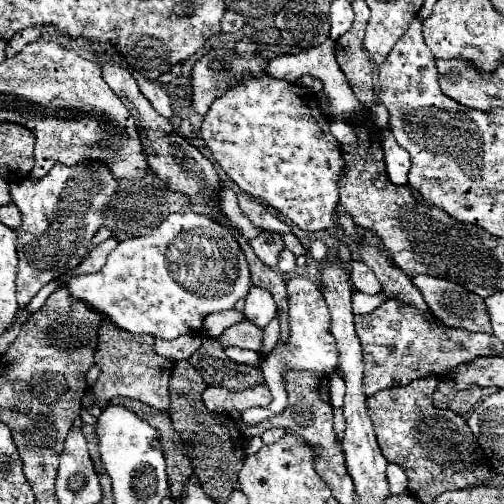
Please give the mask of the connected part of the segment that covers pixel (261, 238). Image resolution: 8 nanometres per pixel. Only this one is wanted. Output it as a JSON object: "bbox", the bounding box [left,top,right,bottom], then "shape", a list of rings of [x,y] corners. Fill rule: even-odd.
{"bbox":[251,232,285,268],"shape":[[[261,232],[259,236],[253,238],[251,248],[255,250],[255,254],[259,256],[261,262],[267,262],[271,268],[277,268],[277,260],[281,250],[285,248],[281,234],[275,232]]]}

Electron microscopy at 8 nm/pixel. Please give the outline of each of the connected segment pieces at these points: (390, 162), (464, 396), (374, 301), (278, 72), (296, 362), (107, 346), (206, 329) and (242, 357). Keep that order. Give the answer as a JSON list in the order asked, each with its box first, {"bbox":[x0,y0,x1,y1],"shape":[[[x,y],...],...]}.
[{"bbox":[381,130,411,186],"shape":[[[389,130],[381,132],[381,148],[383,148],[389,180],[397,186],[405,186],[407,174],[409,174],[409,168],[411,168],[409,154],[395,142],[395,138]]]},{"bbox":[433,376,481,414],"shape":[[[439,376],[437,382],[437,390],[433,394],[433,402],[437,408],[449,408],[455,414],[465,414],[469,410],[473,410],[473,406],[481,400],[481,388],[479,386],[471,386],[467,390],[457,390],[453,386],[453,380],[447,376]]]},{"bbox":[353,292,389,314],"shape":[[[355,292],[353,294],[353,312],[355,314],[369,314],[373,312],[377,306],[381,306],[389,296],[387,294],[363,294],[363,292]]]},{"bbox":[267,38,363,122],"shape":[[[329,38],[327,42],[315,46],[315,48],[309,48],[309,50],[301,50],[299,54],[287,54],[287,56],[279,56],[279,58],[273,58],[267,66],[269,74],[273,74],[275,78],[285,78],[285,80],[293,80],[297,82],[303,74],[309,74],[313,78],[319,78],[323,84],[325,84],[325,94],[327,94],[327,104],[329,104],[329,110],[335,118],[343,120],[343,122],[349,122],[353,120],[355,116],[361,114],[363,110],[363,104],[355,98],[353,94],[353,88],[349,86],[349,82],[345,80],[345,74],[341,72],[337,60],[335,60],[335,42]]]},{"bbox":[241,276,338,426],"shape":[[[295,276],[291,280],[287,280],[287,304],[289,304],[289,338],[287,342],[277,342],[273,354],[267,354],[261,362],[261,370],[265,374],[265,384],[267,388],[271,388],[273,400],[266,408],[253,407],[245,410],[241,414],[241,420],[247,426],[255,426],[271,416],[281,414],[281,410],[285,410],[285,402],[287,402],[287,390],[285,390],[285,372],[287,370],[309,370],[315,374],[331,374],[338,364],[338,349],[335,346],[335,338],[330,331],[330,314],[323,300],[319,288],[301,276]]]},{"bbox":[81,320,173,502],"shape":[[[105,320],[105,326],[99,330],[99,348],[95,354],[95,364],[101,368],[101,378],[98,378],[93,385],[93,392],[87,392],[83,396],[83,406],[81,406],[81,420],[83,420],[83,436],[89,444],[91,460],[95,464],[95,472],[101,480],[101,486],[105,490],[105,502],[113,502],[111,494],[111,482],[109,476],[99,460],[99,448],[97,448],[97,434],[95,434],[95,418],[91,416],[89,408],[95,404],[97,398],[108,402],[115,396],[127,396],[141,400],[147,406],[153,406],[157,410],[167,412],[167,382],[171,378],[171,368],[173,364],[167,358],[161,358],[153,350],[153,336],[149,334],[129,334],[123,328],[117,328],[111,320]]]},{"bbox":[201,310,245,336],"shape":[[[227,310],[227,312],[217,312],[217,314],[209,314],[205,318],[203,324],[203,332],[201,334],[209,334],[209,336],[221,336],[229,326],[233,326],[235,322],[245,320],[245,314],[239,310]]]},{"bbox":[227,346,259,364],"shape":[[[229,346],[227,356],[235,362],[241,362],[241,364],[259,364],[259,354],[253,352],[253,350],[243,350],[243,348],[237,348],[237,346]]]}]

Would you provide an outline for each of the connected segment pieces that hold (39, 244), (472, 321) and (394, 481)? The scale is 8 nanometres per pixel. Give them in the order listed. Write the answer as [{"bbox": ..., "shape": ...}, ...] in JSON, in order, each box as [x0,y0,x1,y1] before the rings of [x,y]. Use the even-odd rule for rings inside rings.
[{"bbox":[11,160,117,308],"shape":[[[99,160],[73,166],[57,162],[49,170],[49,174],[43,176],[43,180],[21,180],[11,184],[11,198],[23,214],[23,224],[17,230],[19,308],[25,308],[49,280],[63,274],[63,270],[77,266],[85,258],[87,246],[97,234],[97,230],[103,226],[105,210],[115,198],[115,194],[117,178],[109,170],[109,166]]]},{"bbox":[413,276,491,334],"shape":[[[415,276],[413,284],[419,288],[419,292],[423,294],[425,302],[431,306],[431,312],[445,324],[445,326],[453,326],[453,328],[461,328],[467,332],[485,332],[491,334],[491,318],[489,312],[485,308],[485,300],[469,290],[465,290],[463,286],[449,282],[449,280],[441,280],[441,278],[433,278],[433,276]]]},{"bbox":[387,464,407,494],"shape":[[[395,464],[387,466],[387,480],[389,480],[389,488],[393,494],[403,494],[407,490],[407,476]]]}]

